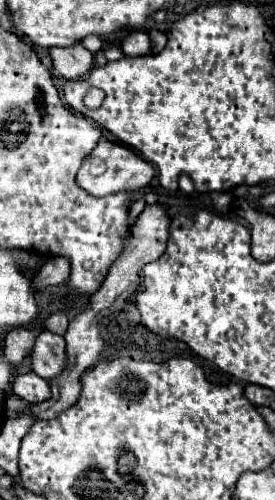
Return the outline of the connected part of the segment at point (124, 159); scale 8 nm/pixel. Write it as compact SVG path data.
M101 138L97 142L97 146L91 150L89 158L83 162L83 166L77 174L77 184L91 196L107 196L107 194L115 194L115 192L141 190L151 182L153 174L155 174L153 166L149 162L141 160L141 156L131 152L127 146Z

